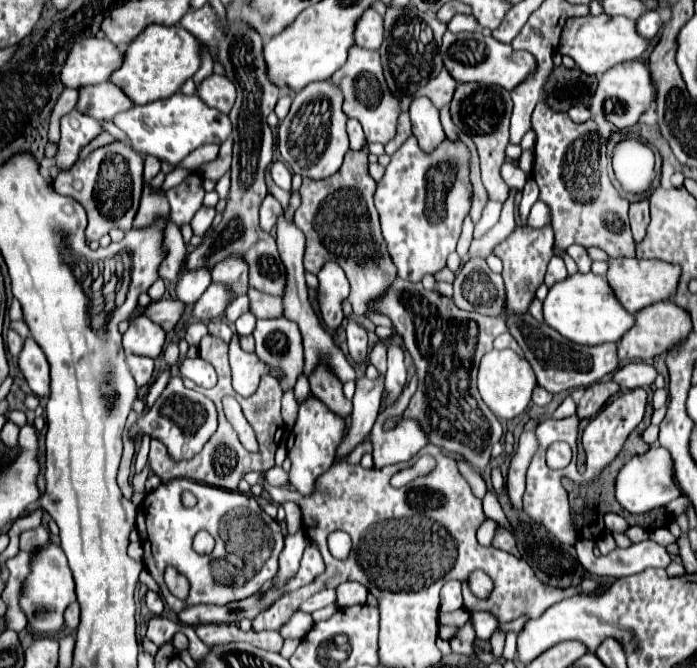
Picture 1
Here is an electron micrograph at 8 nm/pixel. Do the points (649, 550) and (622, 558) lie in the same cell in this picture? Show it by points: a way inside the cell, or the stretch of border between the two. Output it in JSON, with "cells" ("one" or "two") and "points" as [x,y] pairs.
{"cells":"one","points":[[637,560]]}

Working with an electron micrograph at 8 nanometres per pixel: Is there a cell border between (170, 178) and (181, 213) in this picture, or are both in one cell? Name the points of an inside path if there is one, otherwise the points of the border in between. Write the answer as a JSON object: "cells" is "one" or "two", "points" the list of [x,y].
{"cells":"two","points":[[165,192],[168,189],[172,189],[172,187],[176,187],[176,185],[180,185],[194,171]]}

